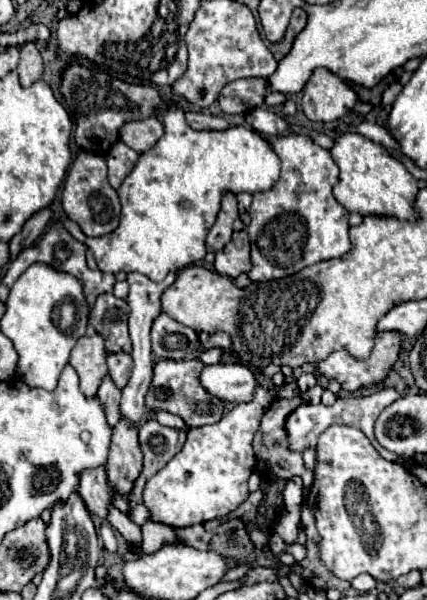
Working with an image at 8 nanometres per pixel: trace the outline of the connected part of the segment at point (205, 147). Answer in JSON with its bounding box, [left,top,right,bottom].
[63,107,279,281]

